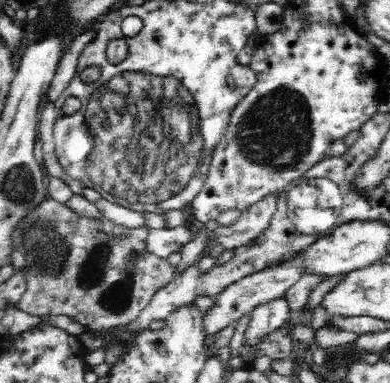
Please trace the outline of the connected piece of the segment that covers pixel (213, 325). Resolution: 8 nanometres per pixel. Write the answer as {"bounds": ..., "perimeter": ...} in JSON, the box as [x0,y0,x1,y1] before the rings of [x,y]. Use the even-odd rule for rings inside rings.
{"bounds":[203,260,304,336],"perimeter":[[[296,260],[295,262],[285,264],[285,266],[273,268],[273,270],[270,268],[261,270],[250,276],[241,278],[241,280],[235,282],[235,284],[227,286],[220,294],[213,296],[213,307],[207,308],[207,310],[203,312],[204,334],[206,336],[217,334],[217,332],[233,324],[235,320],[247,315],[255,307],[282,296],[295,282],[301,279],[302,275],[304,275],[302,261]]]}

